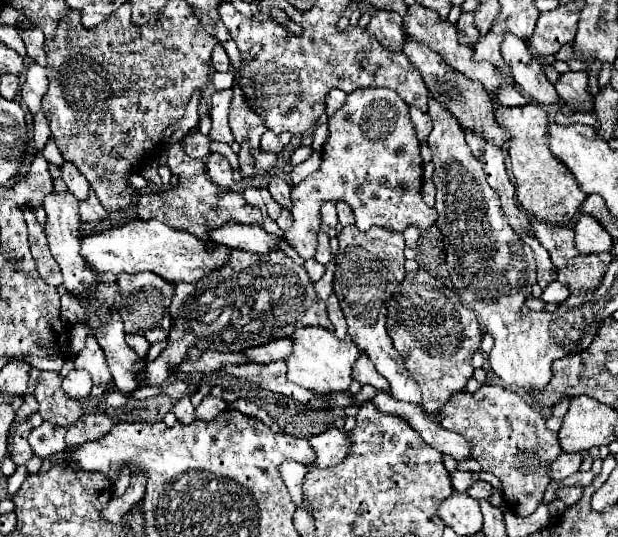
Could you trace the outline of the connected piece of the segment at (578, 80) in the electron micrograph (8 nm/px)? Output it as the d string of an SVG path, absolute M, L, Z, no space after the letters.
M565 73L557 83L557 93L561 95L561 99L575 111L579 113L581 111L581 105L585 103L591 103L593 105L593 99L595 95L589 93L589 79L585 73Z

